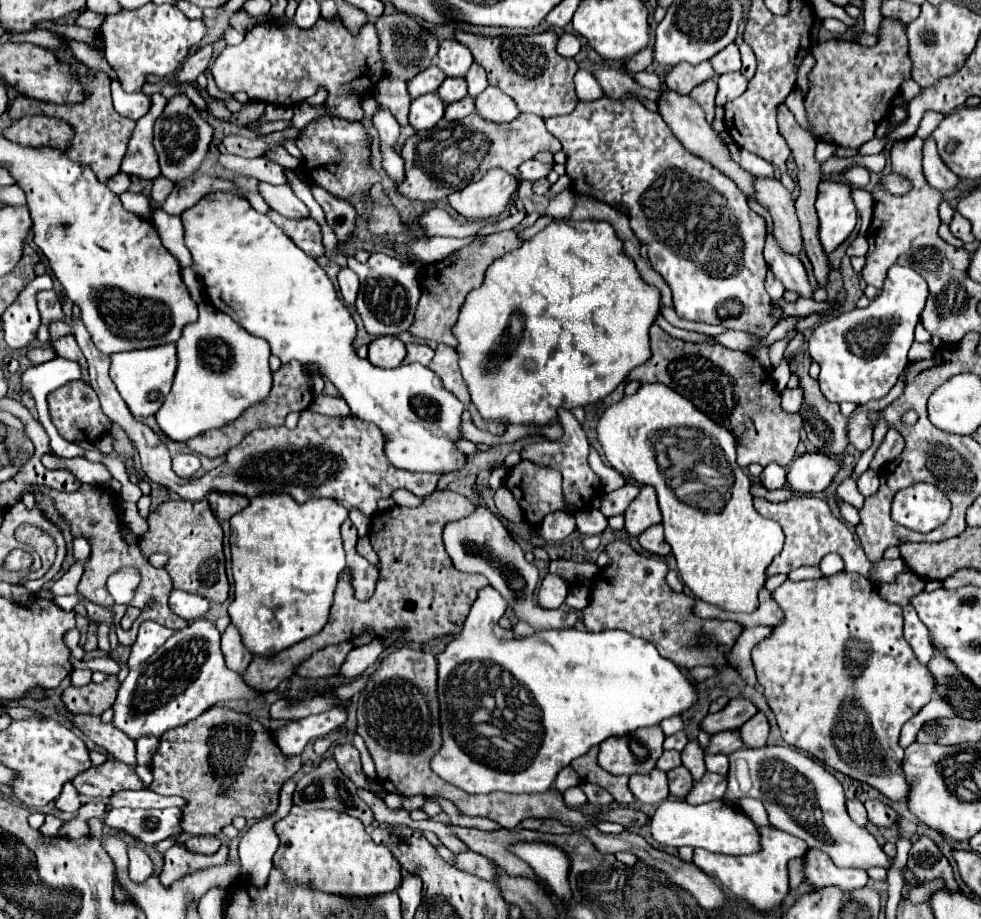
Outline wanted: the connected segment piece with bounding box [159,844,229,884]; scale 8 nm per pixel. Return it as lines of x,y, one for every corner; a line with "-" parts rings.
175,844
165,852
165,866
163,866
159,880
161,884
173,884
177,878
183,878
185,874
193,874
193,872
199,872
217,864
225,864
227,852
229,848
221,846
217,854
203,856
203,854
189,852
183,844

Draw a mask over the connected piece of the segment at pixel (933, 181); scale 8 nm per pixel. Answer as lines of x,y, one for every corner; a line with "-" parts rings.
931,138
925,140
923,172
925,172
925,180
929,182
929,186
935,188
935,190
939,190
939,192
953,190
959,184
959,178
941,162
941,158
937,154
937,148
933,146

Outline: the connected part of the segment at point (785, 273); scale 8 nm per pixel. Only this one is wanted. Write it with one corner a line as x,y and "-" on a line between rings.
767,234
765,262
769,264
775,278
781,280
785,290
797,292
801,298
811,298
813,296
813,288
811,288
811,284
807,280
807,270
801,264
801,260
793,258
791,254
785,254
777,246
777,242
775,242
775,238
771,234

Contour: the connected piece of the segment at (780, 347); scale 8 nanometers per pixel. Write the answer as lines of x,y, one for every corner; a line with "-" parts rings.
779,340
779,342
771,344
769,354
771,354
771,364
773,364
773,366
779,366
781,358
783,358
783,350
785,350
785,346
787,346
787,342
785,342
785,340

